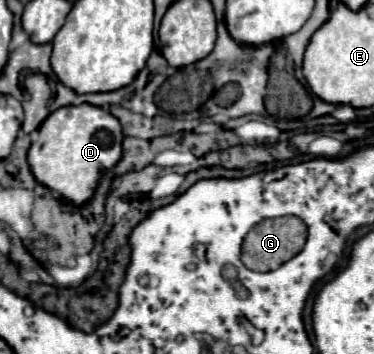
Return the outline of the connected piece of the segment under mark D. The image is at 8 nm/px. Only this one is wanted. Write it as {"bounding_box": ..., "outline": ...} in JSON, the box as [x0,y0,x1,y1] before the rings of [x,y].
{"bounding_box":[28,104,122,206],"outline":[[[80,104],[80,106],[62,106],[58,110],[54,110],[38,128],[38,140],[32,142],[30,150],[28,150],[28,164],[32,168],[32,174],[36,176],[36,180],[44,186],[48,186],[50,190],[58,190],[62,198],[66,198],[68,202],[80,206],[86,200],[92,198],[94,188],[98,178],[112,168],[122,156],[122,128],[120,122],[104,108],[92,106],[92,104]]]}

